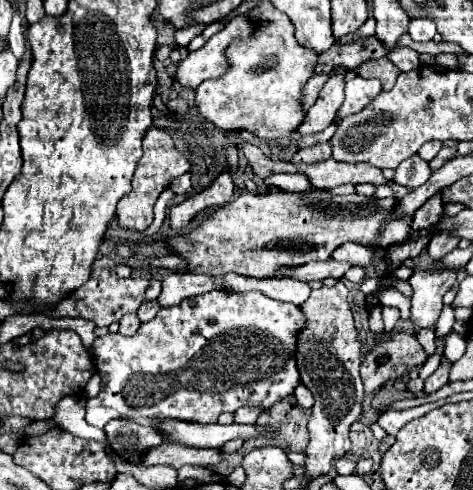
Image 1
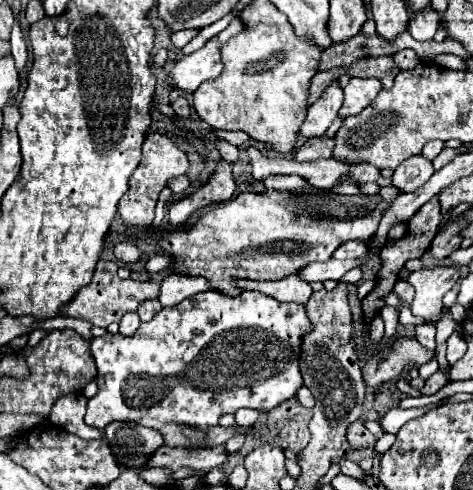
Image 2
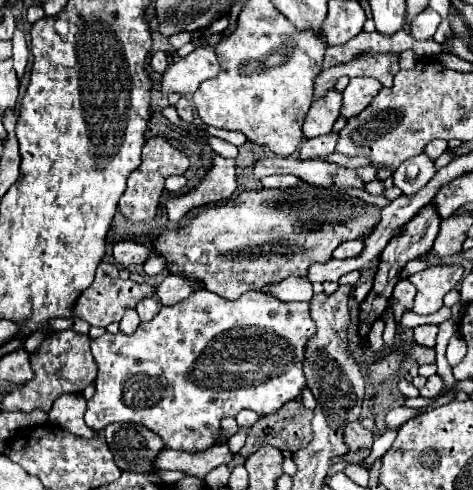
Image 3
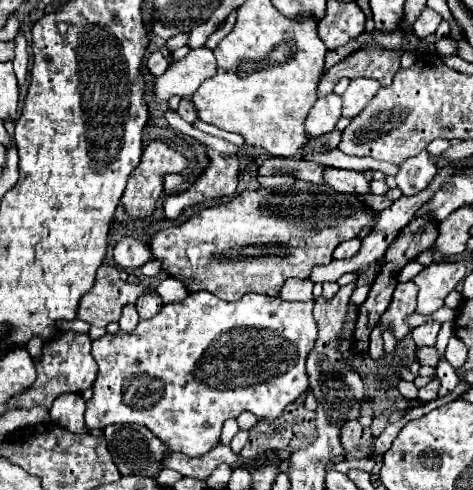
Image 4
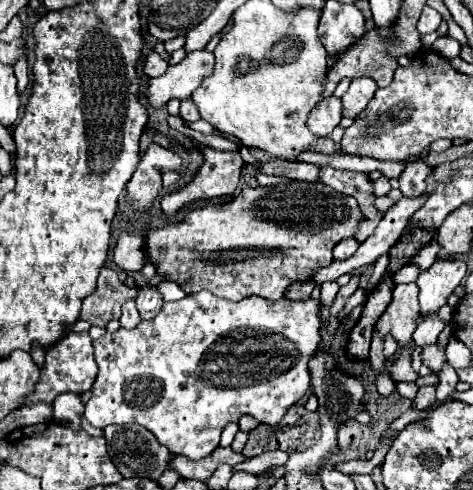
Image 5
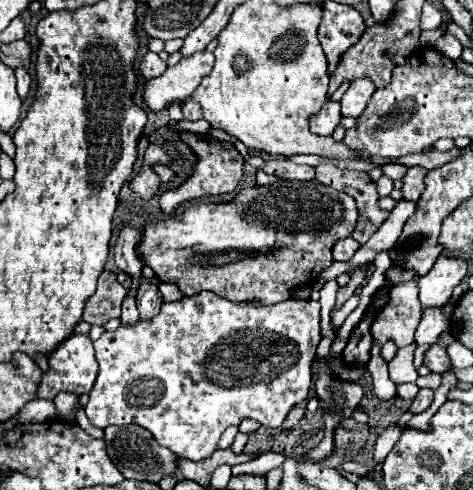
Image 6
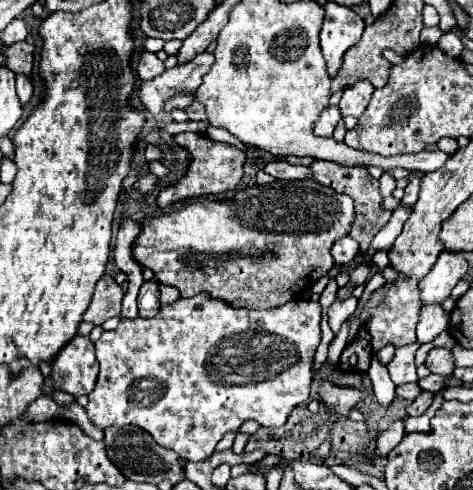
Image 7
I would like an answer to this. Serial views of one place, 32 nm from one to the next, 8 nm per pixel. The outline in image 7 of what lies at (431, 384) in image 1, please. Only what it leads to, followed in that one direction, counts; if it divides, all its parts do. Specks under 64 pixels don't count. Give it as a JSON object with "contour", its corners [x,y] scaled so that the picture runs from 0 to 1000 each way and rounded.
{"contour":[[[892,796],[888,800],[888,808],[858,833],[858,841],[863,841],[863,849],[888,849],[888,845],[896,845],[901,837],[905,837],[905,829],[913,824],[913,812],[918,812],[918,804],[913,800],[905,800],[905,796]]]}

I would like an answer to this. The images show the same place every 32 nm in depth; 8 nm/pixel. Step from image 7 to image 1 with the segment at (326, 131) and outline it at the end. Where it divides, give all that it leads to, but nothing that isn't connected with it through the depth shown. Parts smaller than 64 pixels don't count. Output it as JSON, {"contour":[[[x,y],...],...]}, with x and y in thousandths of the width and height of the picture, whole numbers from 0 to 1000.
{"contour":[[[710,135],[698,147],[698,159],[689,163],[685,180],[677,184],[668,212],[647,229],[647,241],[643,241],[638,257],[630,261],[634,273],[681,269],[689,257],[698,257],[706,249],[710,220],[719,220],[719,212],[727,208],[727,171],[732,171],[727,151],[732,147],[736,147],[732,135]]]}

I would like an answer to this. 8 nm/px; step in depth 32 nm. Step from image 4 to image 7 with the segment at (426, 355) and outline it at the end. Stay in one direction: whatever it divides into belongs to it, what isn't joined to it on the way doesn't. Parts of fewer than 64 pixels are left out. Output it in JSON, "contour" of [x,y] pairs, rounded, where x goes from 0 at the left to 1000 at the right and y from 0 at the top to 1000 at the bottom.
{"contour":[[[913,710],[896,743],[909,751],[909,759],[930,767],[947,767],[960,759],[960,731],[947,710]]]}

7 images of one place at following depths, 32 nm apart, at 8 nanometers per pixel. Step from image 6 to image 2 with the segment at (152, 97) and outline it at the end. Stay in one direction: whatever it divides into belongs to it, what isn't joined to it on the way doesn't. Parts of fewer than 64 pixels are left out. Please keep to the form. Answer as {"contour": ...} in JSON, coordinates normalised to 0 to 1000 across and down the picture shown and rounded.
{"contour":[[[499,33],[478,61],[469,61],[465,69],[457,69],[452,78],[444,78],[436,86],[431,98],[381,118],[364,147],[355,151],[355,171],[364,180],[381,180],[393,188],[410,188],[431,163],[457,159],[465,155],[465,147],[474,143],[469,135],[469,114],[465,114],[465,98],[499,69],[512,65],[516,45],[507,41],[507,33]]]}

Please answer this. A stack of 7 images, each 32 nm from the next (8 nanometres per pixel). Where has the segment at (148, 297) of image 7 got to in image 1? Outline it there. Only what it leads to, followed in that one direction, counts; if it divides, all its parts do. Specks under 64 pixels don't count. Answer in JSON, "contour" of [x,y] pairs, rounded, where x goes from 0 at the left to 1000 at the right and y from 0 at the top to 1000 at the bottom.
{"contour":[[[326,612],[326,616],[304,616],[296,629],[292,629],[292,649],[296,649],[296,657],[313,657],[313,653],[321,653],[330,641],[334,641],[334,633],[338,633],[338,624],[334,624],[334,616]]]}

